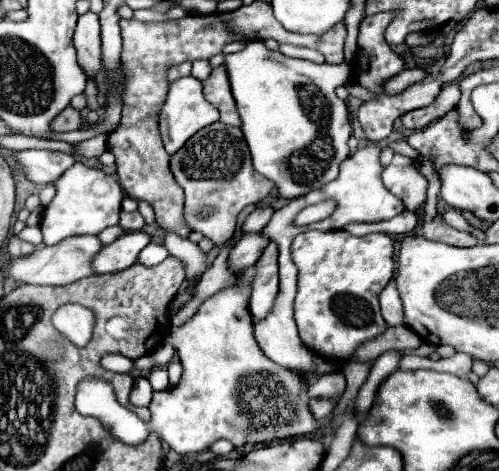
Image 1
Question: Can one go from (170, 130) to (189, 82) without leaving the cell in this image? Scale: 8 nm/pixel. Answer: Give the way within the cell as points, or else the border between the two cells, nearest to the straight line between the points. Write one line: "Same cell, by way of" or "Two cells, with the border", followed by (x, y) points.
Same cell, by way of (177, 107)

